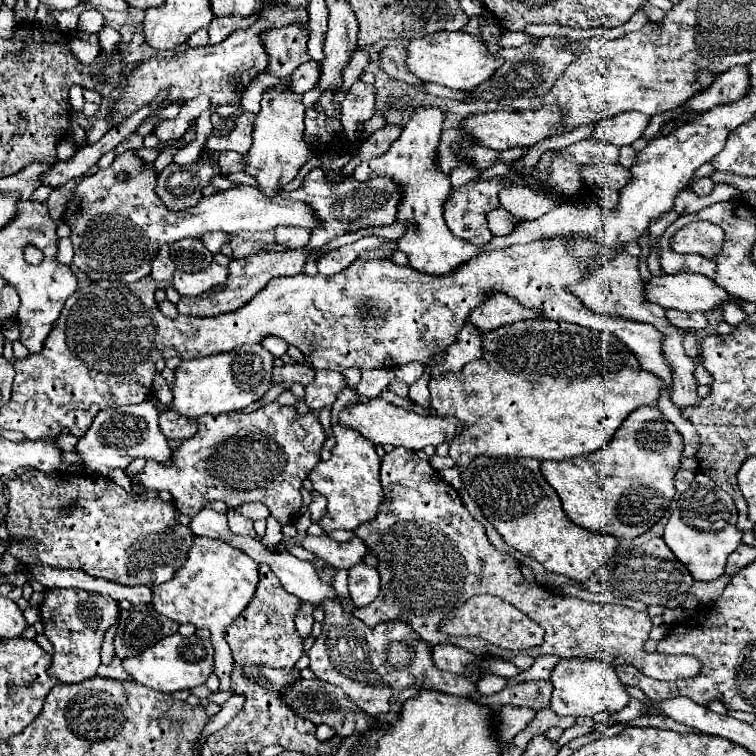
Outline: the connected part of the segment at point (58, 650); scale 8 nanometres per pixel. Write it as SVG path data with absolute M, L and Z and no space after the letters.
M46 589L40 605L40 623L44 625L44 635L54 645L52 665L48 675L62 683L78 683L94 677L100 667L100 645L104 633L118 619L118 603L102 593L84 589Z

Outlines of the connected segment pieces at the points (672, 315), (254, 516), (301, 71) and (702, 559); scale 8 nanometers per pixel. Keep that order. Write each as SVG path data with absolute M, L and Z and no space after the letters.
M666 311L666 317L672 325L686 329L686 331L700 331L708 325L704 313L680 313L680 311Z
M244 503L244 505L238 507L238 511L240 511L244 517L252 519L252 521L266 519L266 517L270 515L268 509L266 509L266 505L262 505L262 503Z
M308 61L304 65L300 65L292 75L290 75L290 83L288 89L292 93L304 93L312 87L316 87L318 83L318 75L320 75L320 63L318 61Z
M698 471L692 485L684 493L676 495L676 509L664 527L664 541L672 553L686 563L696 581L714 581L724 573L728 555L742 543L736 519L738 511L732 497L710 481L706 473Z

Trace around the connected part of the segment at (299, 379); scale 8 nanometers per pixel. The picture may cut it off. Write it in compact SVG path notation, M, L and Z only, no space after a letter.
M282 365L282 367L274 367L272 371L272 385L282 385L289 390L294 383L300 383L307 386L314 377L314 369L310 367L302 367L302 365Z

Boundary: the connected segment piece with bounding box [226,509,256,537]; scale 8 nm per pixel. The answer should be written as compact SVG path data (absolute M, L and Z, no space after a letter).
M228 509L226 517L228 517L228 525L230 525L232 533L236 533L236 535L250 535L250 537L256 535L254 527L252 527L252 521L244 519L236 509Z

